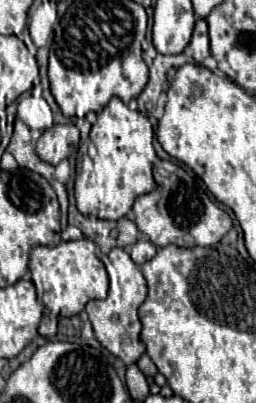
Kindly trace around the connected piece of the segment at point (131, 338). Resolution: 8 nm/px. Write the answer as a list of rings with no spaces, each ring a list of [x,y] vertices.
[[[114,247],[110,253],[103,258],[103,263],[109,277],[108,297],[106,299],[92,299],[86,305],[86,313],[88,319],[94,327],[96,339],[116,357],[120,357],[124,361],[124,365],[132,365],[136,363],[146,347],[140,341],[140,319],[138,319],[138,307],[144,303],[146,299],[146,279],[140,271],[140,267],[132,261],[132,257],[128,255],[126,249],[122,247]]]

